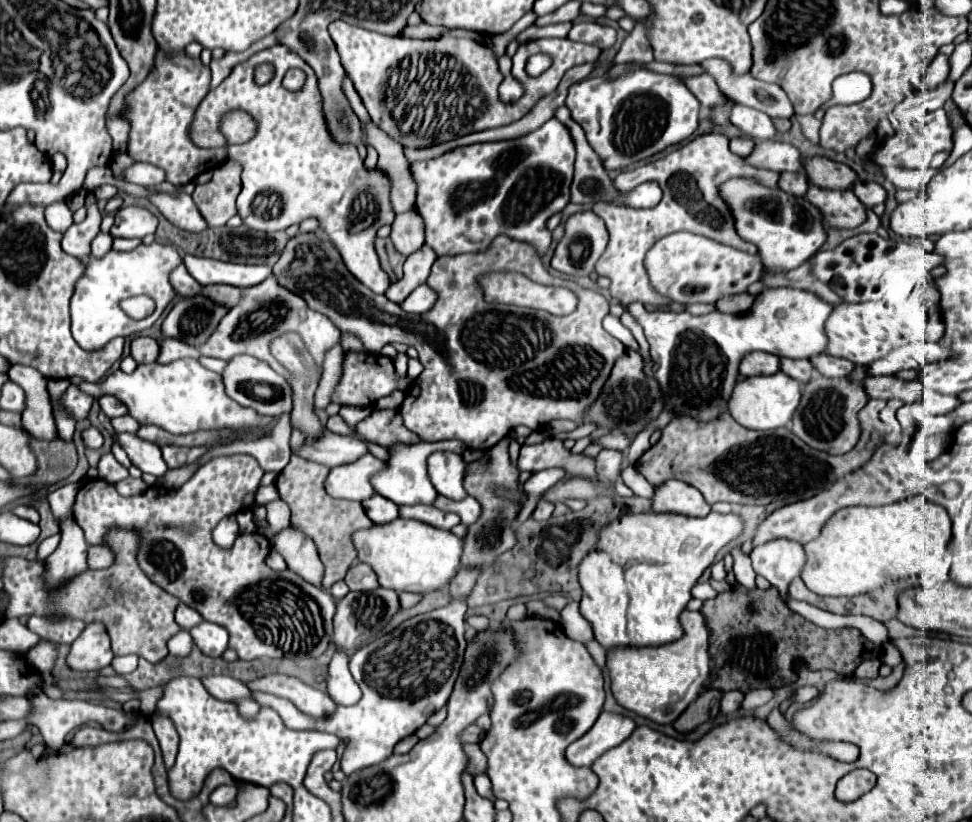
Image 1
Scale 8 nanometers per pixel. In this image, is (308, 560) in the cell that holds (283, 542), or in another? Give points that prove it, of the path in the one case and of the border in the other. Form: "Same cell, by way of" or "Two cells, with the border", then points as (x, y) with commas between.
Same cell, by way of (295, 554)

